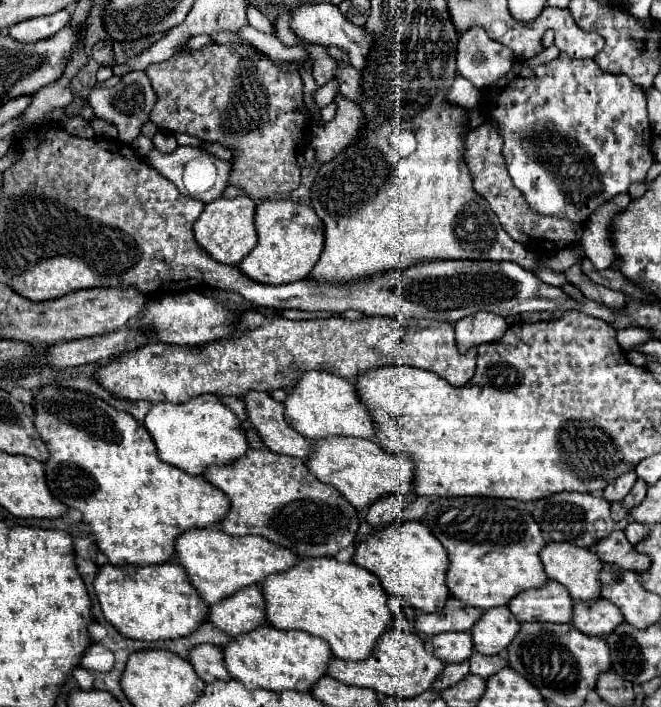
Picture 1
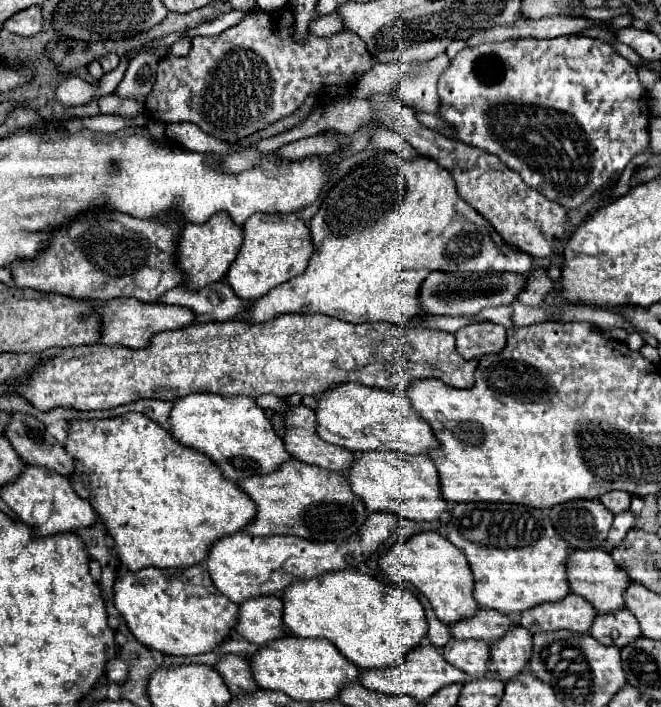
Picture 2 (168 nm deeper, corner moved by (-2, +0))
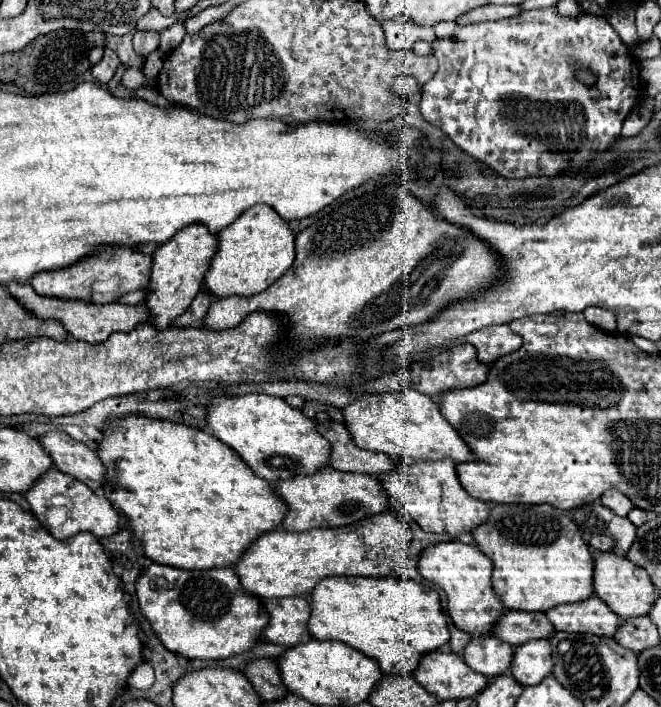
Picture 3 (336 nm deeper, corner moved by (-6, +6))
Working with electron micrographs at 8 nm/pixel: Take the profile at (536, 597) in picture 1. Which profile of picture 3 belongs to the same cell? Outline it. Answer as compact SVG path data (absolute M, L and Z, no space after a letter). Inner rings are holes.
M590 596L588 600L580 600L574 604L566 604L566 606L556 606L552 610L546 612L546 618L552 622L552 626L556 630L564 630L564 632L588 632L588 634L598 634L598 636L614 636L620 618L598 598L598 596Z

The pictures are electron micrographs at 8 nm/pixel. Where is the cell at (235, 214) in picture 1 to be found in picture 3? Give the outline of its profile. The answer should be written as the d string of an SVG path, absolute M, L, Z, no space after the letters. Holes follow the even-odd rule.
M190 224L182 228L168 242L156 248L146 298L146 306L154 312L152 324L156 328L166 328L176 316L180 316L192 304L204 282L204 274L212 264L216 250L218 250L218 236L212 234L204 224Z

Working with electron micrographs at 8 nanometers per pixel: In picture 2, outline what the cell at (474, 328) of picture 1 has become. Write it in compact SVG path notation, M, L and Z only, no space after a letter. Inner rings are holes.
M492 322L464 326L456 332L456 348L462 358L472 360L484 354L496 354L506 346L506 328Z

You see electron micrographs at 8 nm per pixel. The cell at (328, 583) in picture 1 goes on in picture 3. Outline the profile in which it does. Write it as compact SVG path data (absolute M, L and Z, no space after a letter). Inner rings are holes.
M330 576L310 592L308 632L318 640L340 640L376 660L386 674L412 674L424 652L448 644L448 624L436 590L402 578Z

